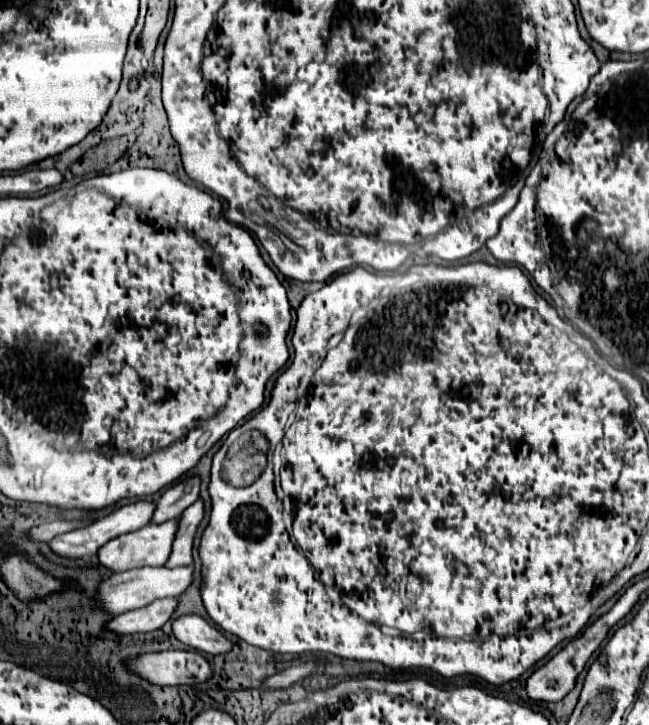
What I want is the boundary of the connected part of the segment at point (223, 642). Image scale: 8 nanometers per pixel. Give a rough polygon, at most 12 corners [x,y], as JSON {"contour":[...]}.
{"contour":[[203,617],[173,621],[175,637],[207,655],[231,643]]}

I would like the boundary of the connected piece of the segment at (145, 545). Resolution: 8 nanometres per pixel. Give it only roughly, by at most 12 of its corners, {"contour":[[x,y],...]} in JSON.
{"contour":[[177,521],[145,525],[99,549],[113,573],[163,565]]}

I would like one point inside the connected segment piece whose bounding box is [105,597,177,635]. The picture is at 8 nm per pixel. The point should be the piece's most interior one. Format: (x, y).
(152, 617)

